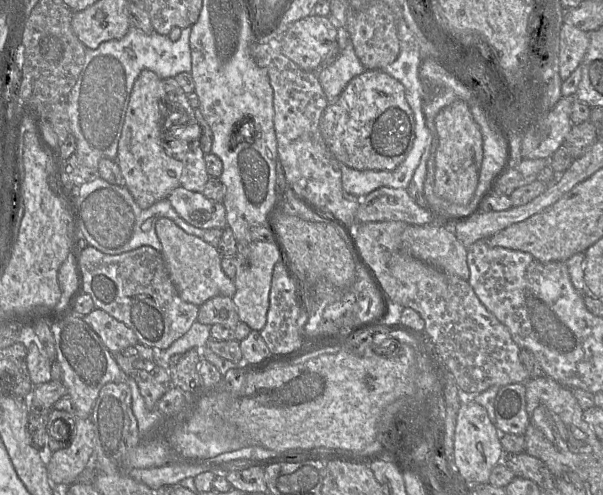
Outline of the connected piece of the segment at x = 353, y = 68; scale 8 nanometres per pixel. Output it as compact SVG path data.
M344 27L337 28L337 45L341 51L339 58L319 74L319 83L328 103L335 101L349 81L366 71L355 54L349 34Z

